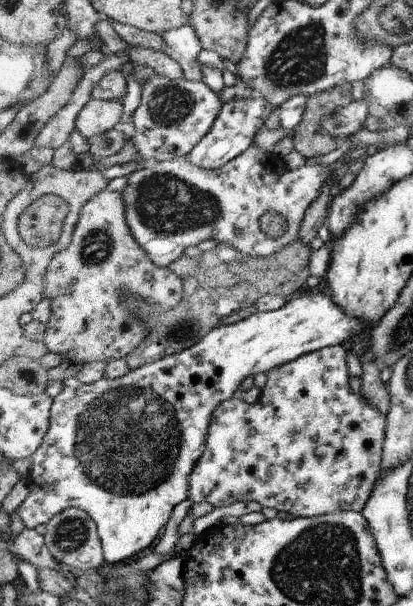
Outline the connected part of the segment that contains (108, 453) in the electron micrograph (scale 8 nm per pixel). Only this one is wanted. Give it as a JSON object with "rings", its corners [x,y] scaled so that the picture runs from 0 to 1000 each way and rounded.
{"rings":[[[758,482],[751,488],[705,490],[688,500],[683,508],[663,512],[663,515],[625,513],[571,533],[528,536],[523,541],[508,545],[477,569],[465,569],[458,576],[402,587],[402,591],[383,592],[378,597],[354,599],[354,604],[317,609],[291,625],[257,625],[247,622],[230,632],[208,634],[196,632],[184,620],[160,624],[155,627],[155,634],[160,634],[155,647],[131,660],[126,706],[121,706],[121,713],[111,718],[107,733],[102,733],[97,743],[80,752],[82,769],[73,790],[65,794],[73,815],[48,835],[48,850],[58,858],[61,868],[65,871],[94,871],[97,865],[116,866],[128,855],[157,847],[167,838],[191,838],[228,858],[257,927],[288,932],[322,926],[324,917],[334,917],[354,904],[373,901],[373,894],[383,891],[392,871],[412,858],[421,835],[458,822],[455,785],[460,785],[475,761],[494,749],[499,718],[504,716],[508,693],[513,693],[513,680],[533,670],[535,663],[554,662],[557,657],[567,655],[574,642],[581,640],[586,627],[593,627],[600,620],[617,620],[630,614],[654,614],[654,611],[668,609],[671,604],[690,602],[751,581],[785,576],[787,573],[826,569],[852,551],[877,548],[877,545],[881,545],[881,531],[867,528],[867,525],[847,525],[847,520],[840,520],[835,512],[828,512],[828,507],[821,507],[806,497],[804,488]]]}

